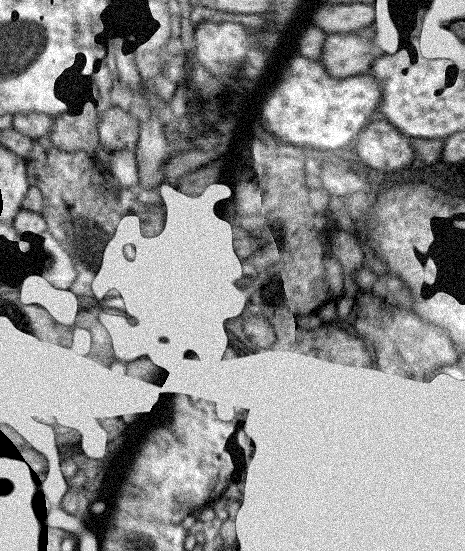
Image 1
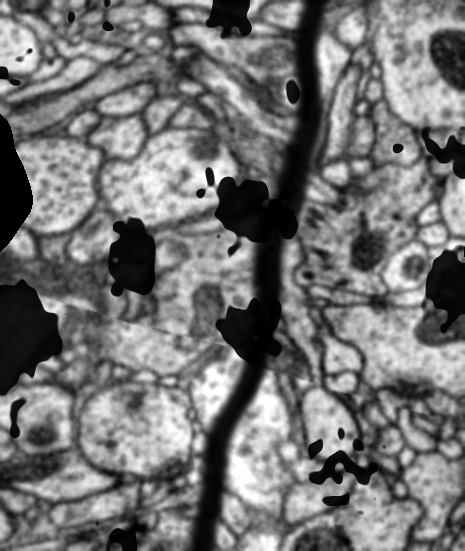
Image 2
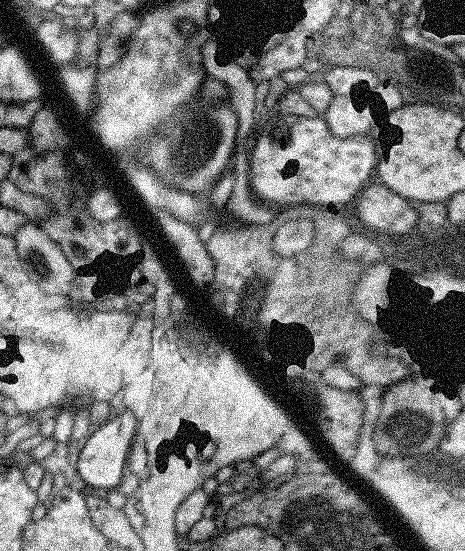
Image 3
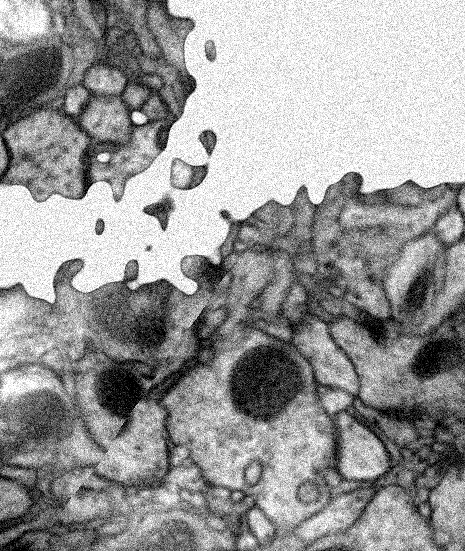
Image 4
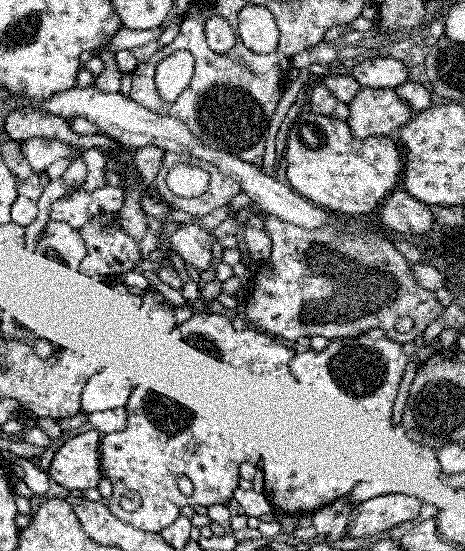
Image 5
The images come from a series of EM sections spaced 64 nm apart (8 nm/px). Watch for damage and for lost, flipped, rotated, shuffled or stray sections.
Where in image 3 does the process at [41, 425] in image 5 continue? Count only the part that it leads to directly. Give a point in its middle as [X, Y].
[81, 425]

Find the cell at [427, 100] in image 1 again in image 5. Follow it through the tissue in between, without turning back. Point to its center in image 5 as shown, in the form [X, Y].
[445, 165]

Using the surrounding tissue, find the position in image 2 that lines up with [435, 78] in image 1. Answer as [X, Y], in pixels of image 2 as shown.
[47, 175]

